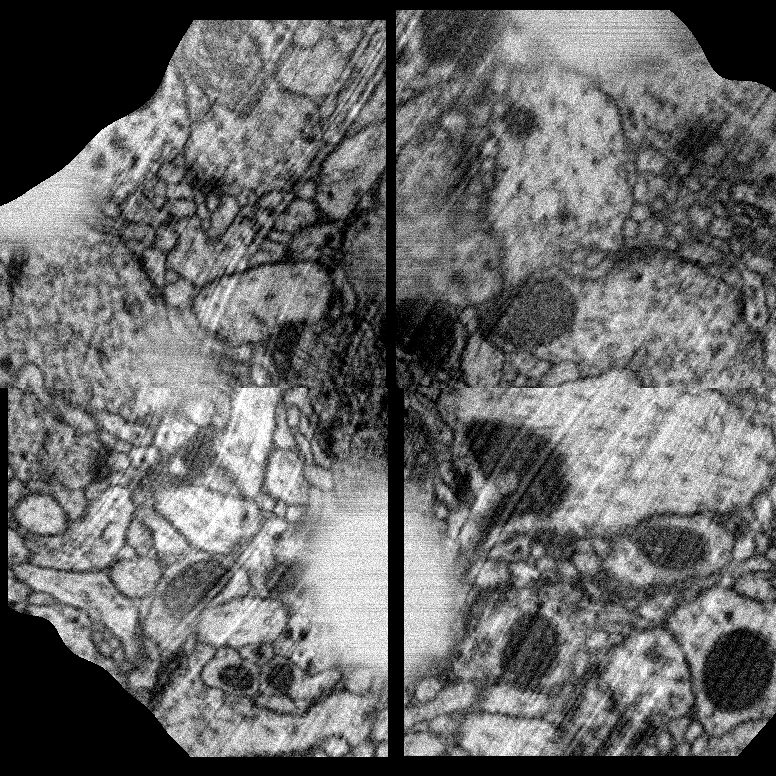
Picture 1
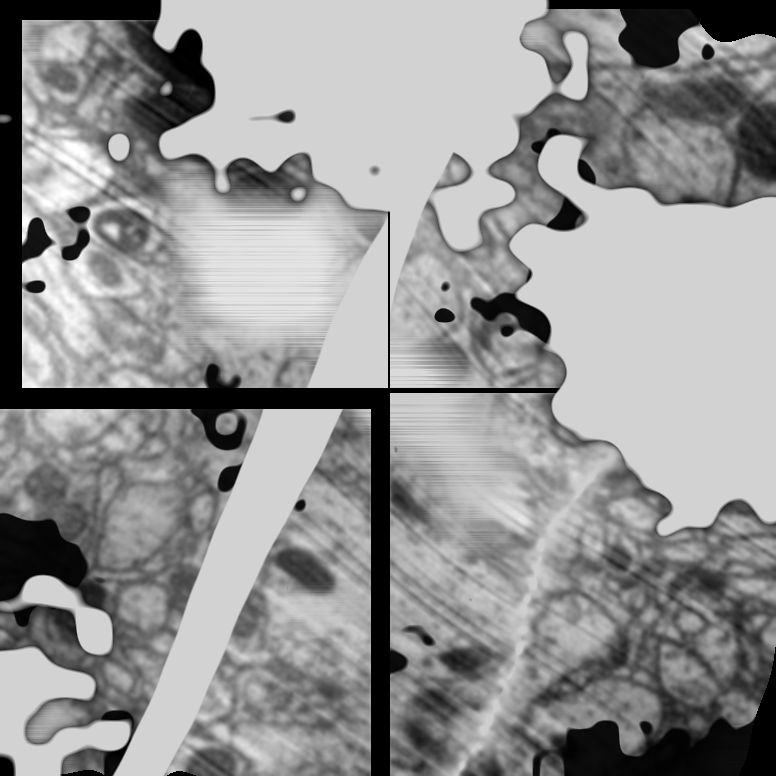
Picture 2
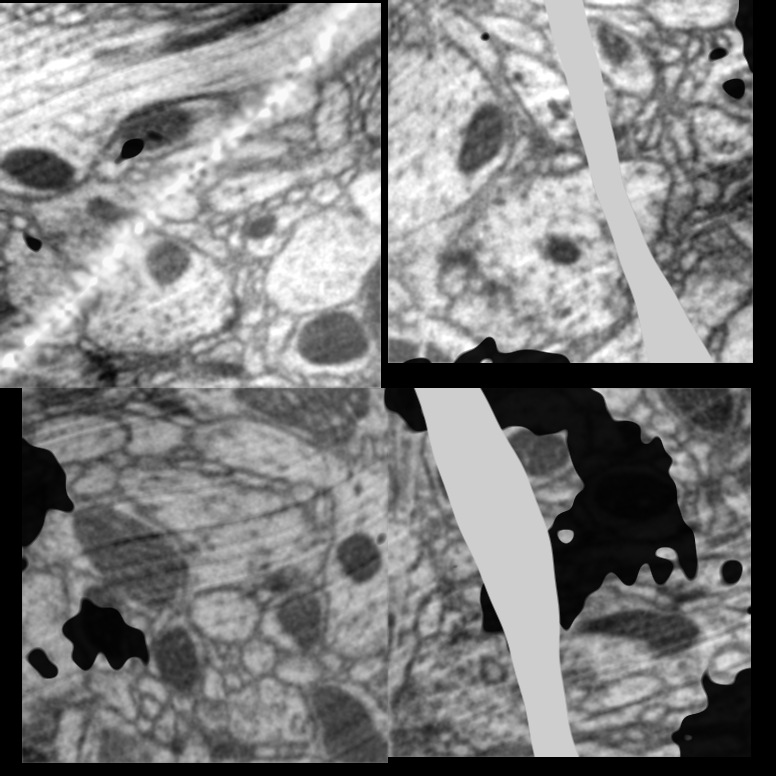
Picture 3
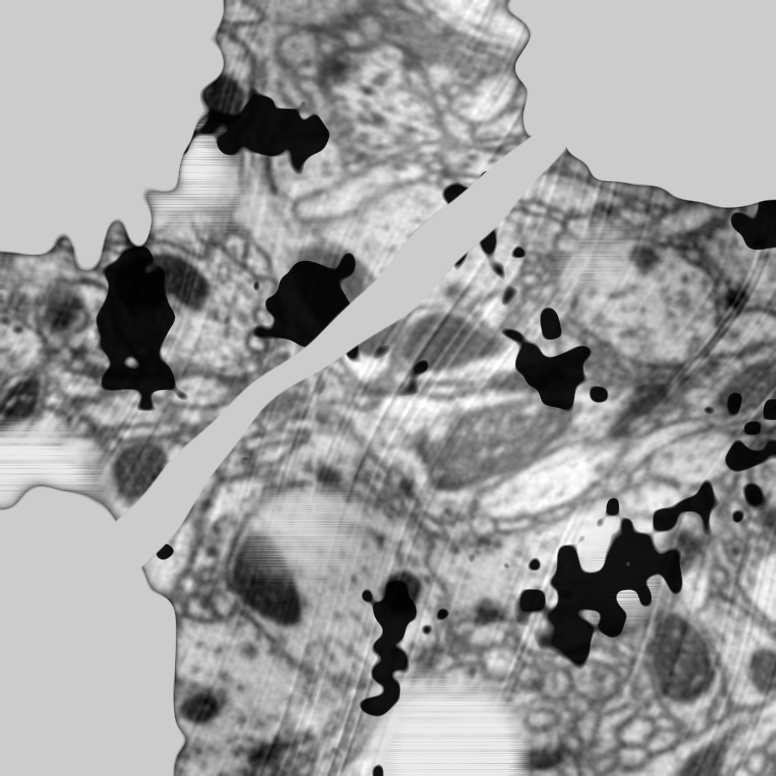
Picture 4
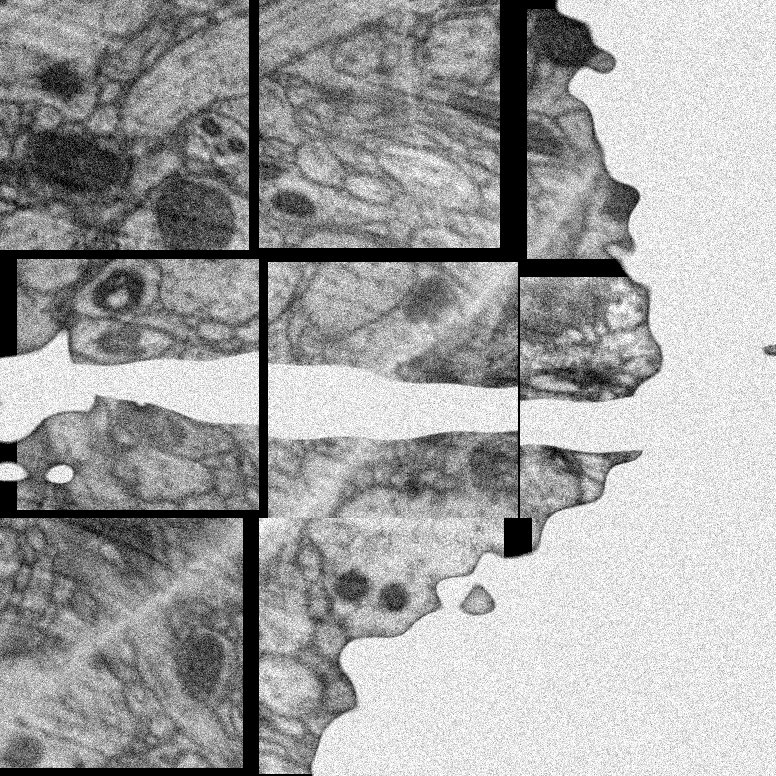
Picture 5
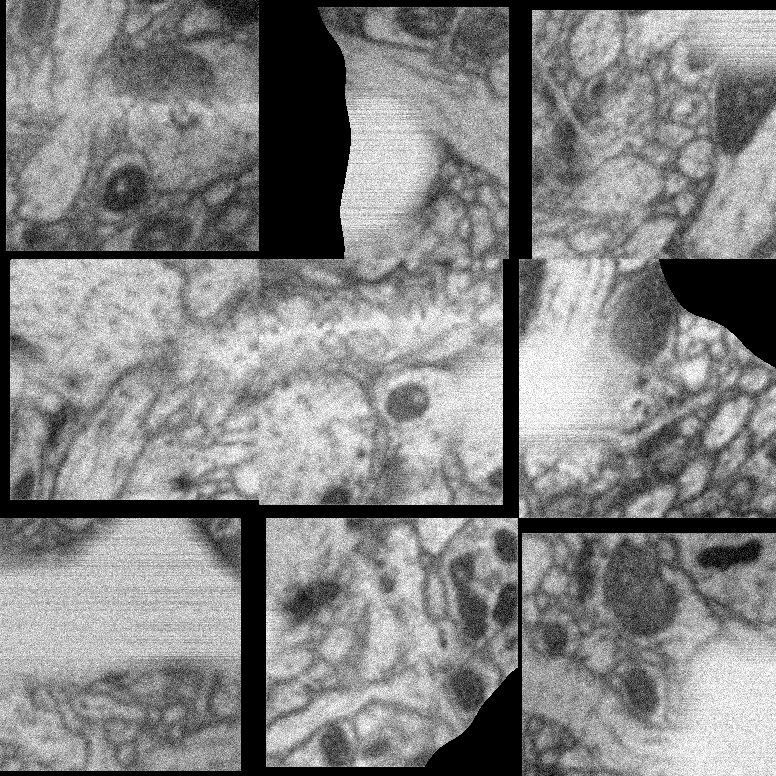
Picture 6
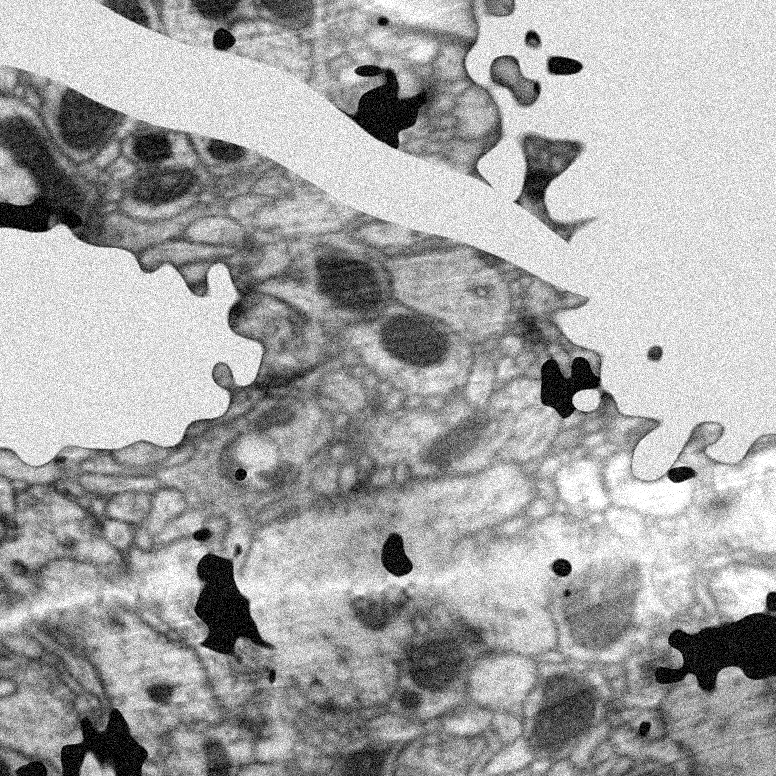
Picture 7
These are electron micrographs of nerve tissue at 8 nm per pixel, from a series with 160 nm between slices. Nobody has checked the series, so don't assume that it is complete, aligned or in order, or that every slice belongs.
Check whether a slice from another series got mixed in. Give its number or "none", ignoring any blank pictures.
1

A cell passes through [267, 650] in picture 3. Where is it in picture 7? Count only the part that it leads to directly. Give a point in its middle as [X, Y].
[470, 721]

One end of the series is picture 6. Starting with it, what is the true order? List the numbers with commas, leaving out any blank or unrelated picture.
6, 5, 2, 7, 3, 4

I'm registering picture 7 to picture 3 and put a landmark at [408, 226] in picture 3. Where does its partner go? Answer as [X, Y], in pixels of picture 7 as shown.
[300, 682]

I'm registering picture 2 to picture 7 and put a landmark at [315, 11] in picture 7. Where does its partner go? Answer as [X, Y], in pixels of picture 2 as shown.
[643, 84]

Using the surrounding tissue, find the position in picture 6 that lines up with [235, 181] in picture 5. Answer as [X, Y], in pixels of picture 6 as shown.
[185, 28]

